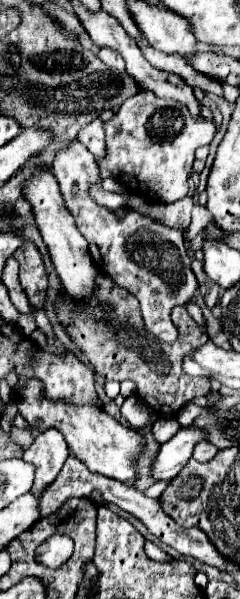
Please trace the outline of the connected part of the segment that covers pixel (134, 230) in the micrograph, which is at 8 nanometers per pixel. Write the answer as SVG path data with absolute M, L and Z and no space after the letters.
M78 140L70 148L62 148L56 154L52 170L60 184L66 208L74 216L80 234L90 244L90 254L98 270L108 274L118 286L138 298L146 332L160 342L172 344L178 338L178 330L170 318L170 312L174 306L186 306L198 290L182 232L162 226L154 218L142 216L134 210L128 210L126 216L118 220L110 210L96 204L90 196L90 186L102 182L100 170L96 158Z

